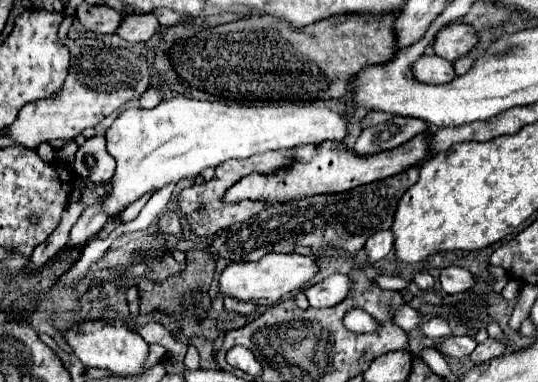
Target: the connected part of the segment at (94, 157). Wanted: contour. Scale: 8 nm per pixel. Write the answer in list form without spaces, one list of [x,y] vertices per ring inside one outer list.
[[[93,136],[85,140],[85,144],[75,154],[73,170],[89,188],[105,184],[113,178],[115,158],[109,156],[105,148],[105,136]]]

